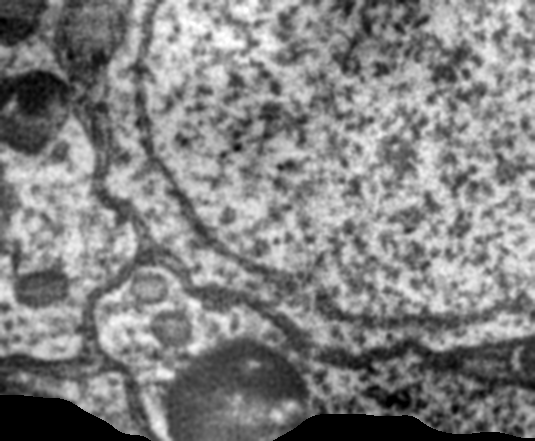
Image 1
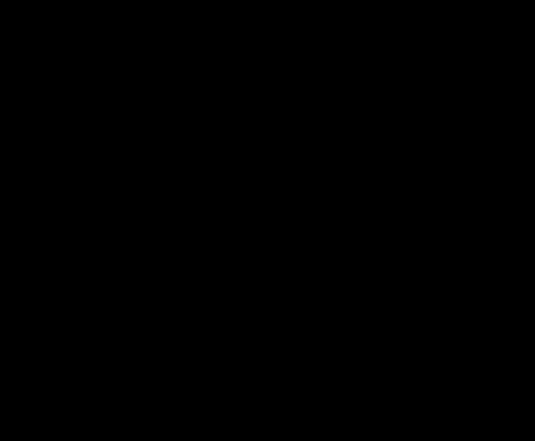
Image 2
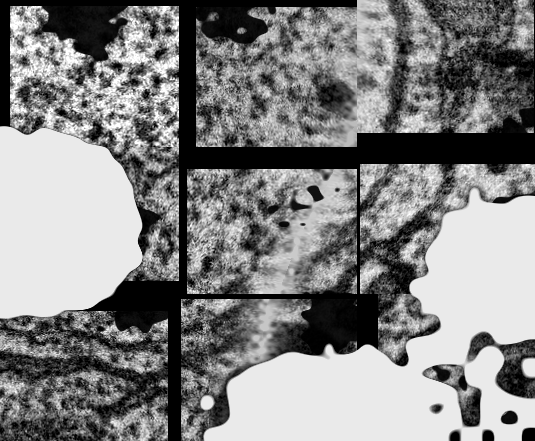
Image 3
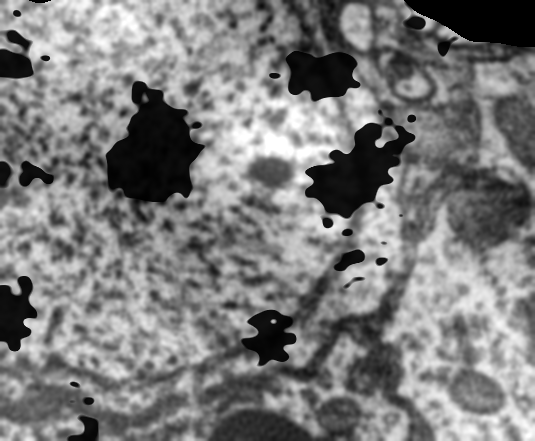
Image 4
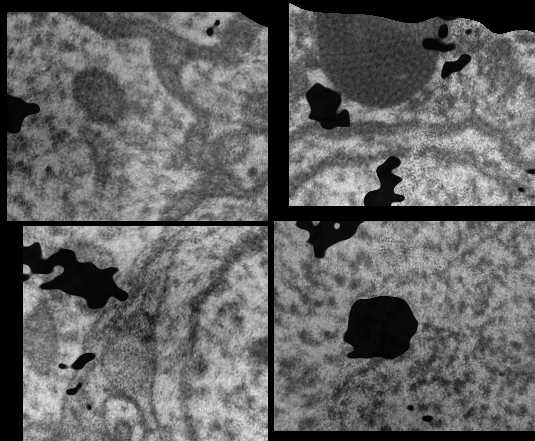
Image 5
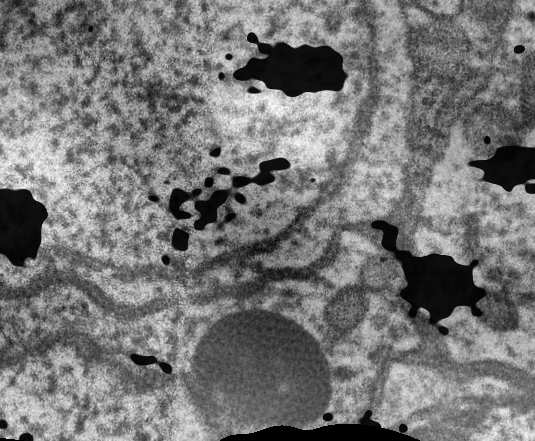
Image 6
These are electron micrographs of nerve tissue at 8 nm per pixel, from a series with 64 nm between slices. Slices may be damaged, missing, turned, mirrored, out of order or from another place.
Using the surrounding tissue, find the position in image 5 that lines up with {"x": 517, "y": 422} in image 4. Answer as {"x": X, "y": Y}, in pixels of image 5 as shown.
{"x": 75, "y": 56}

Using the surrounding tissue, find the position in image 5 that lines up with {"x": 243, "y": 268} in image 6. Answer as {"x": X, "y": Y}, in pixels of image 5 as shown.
{"x": 361, "y": 145}

